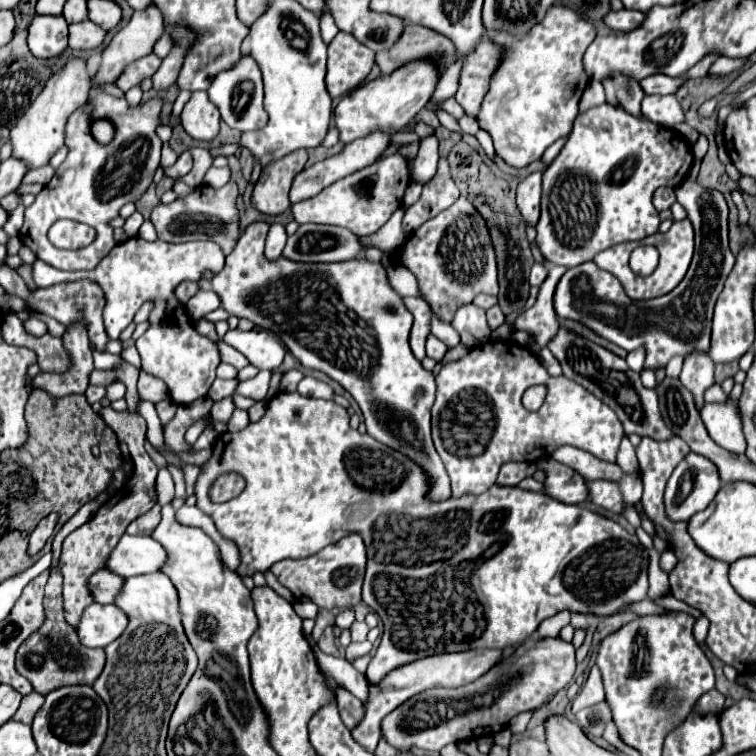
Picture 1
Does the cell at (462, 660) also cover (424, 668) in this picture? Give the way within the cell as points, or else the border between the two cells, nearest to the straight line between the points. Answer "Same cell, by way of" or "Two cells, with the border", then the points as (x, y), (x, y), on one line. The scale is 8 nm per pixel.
Same cell, by way of (443, 665)

